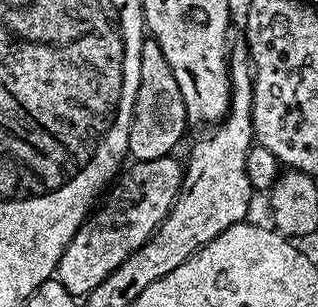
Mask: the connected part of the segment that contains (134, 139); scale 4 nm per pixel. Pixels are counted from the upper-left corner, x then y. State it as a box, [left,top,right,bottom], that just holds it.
[127,40,187,162]

